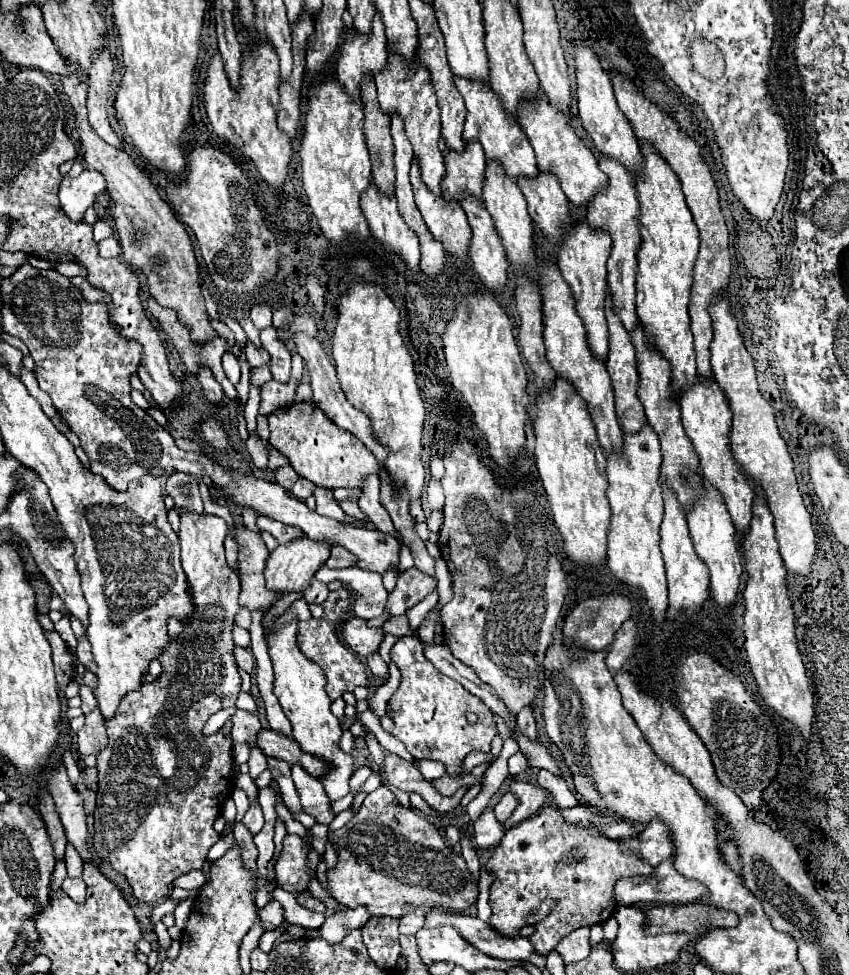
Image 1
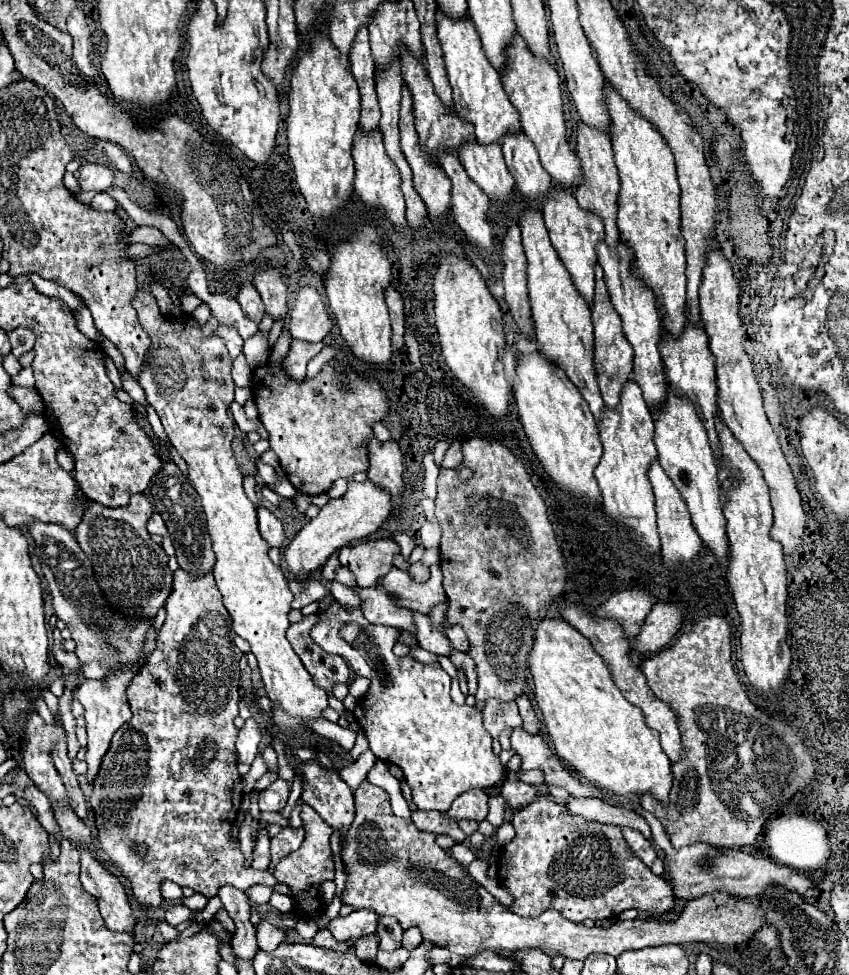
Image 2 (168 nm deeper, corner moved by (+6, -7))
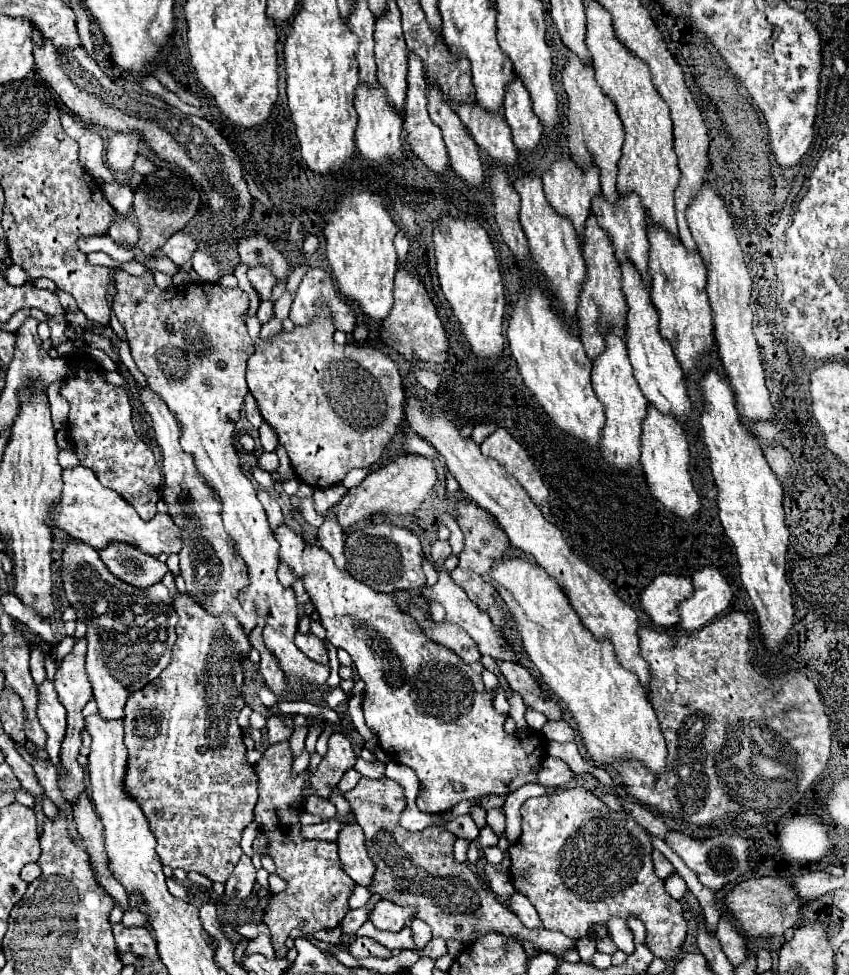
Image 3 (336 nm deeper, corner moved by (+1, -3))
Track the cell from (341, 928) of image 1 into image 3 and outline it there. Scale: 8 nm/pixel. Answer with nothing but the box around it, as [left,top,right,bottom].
[369,900,417,932]

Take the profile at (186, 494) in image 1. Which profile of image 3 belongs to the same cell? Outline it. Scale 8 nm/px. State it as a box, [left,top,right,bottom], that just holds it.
[137,386,257,636]

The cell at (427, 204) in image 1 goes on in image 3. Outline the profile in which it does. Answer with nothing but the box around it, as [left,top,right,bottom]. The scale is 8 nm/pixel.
[403,52,449,174]

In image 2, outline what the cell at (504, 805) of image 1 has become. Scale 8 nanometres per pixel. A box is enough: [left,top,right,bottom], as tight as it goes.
[500,780,538,812]

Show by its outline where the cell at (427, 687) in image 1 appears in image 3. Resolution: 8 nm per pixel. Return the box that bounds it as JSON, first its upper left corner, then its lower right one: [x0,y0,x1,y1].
[275,526,547,814]

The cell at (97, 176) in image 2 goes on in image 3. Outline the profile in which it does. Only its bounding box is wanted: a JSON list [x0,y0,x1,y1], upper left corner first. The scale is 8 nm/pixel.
[107,132,139,172]

